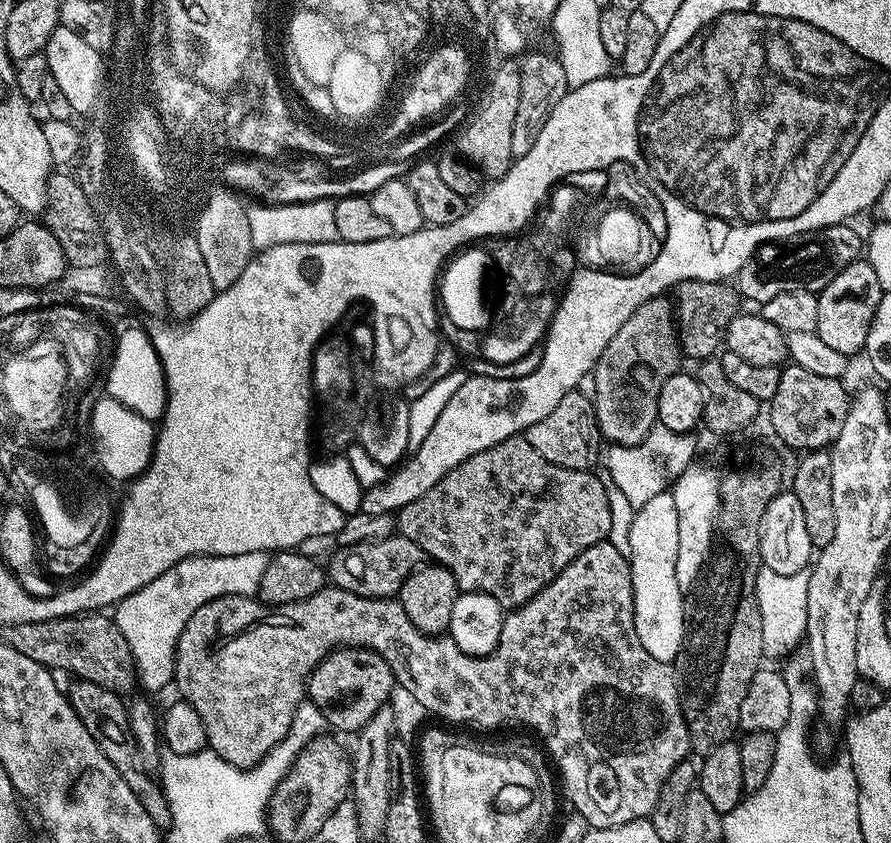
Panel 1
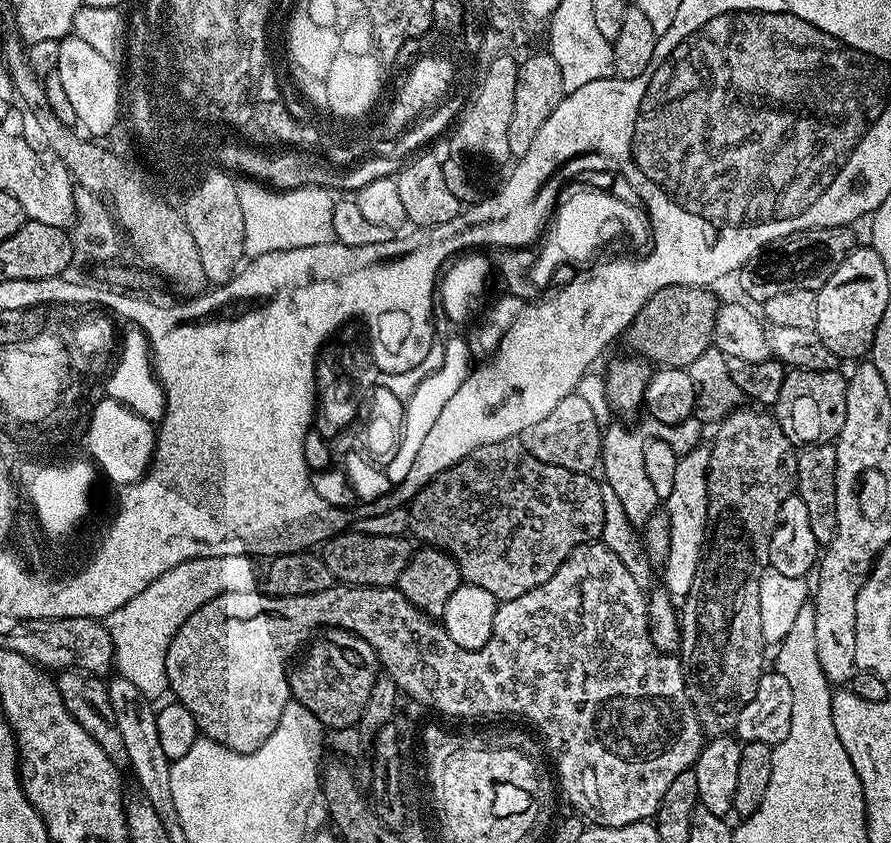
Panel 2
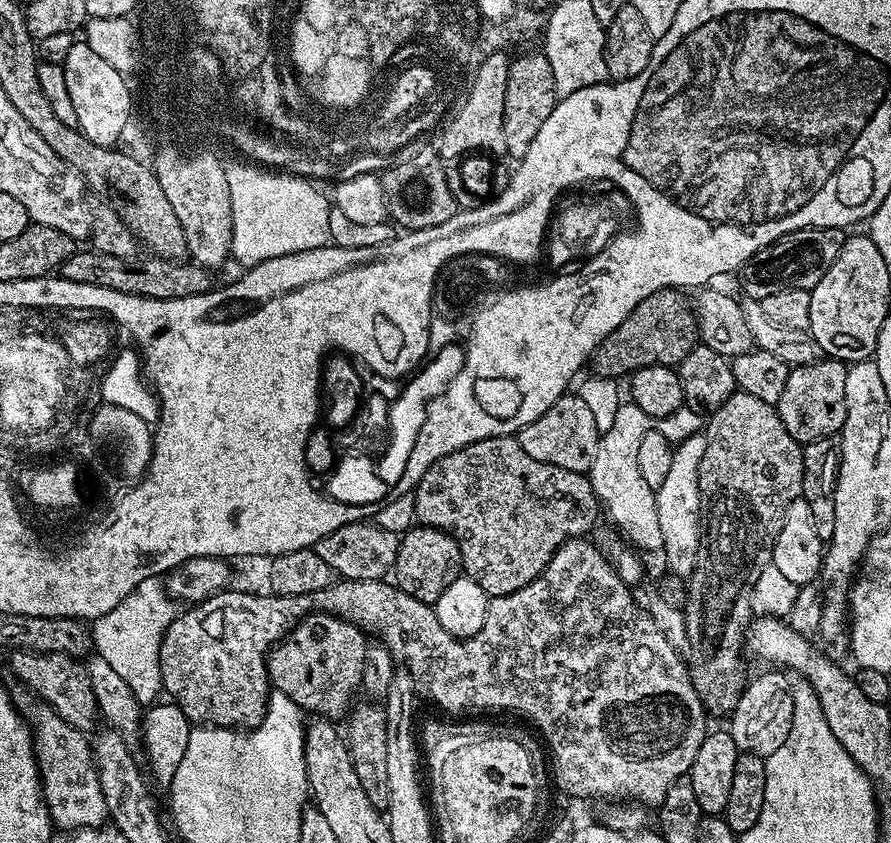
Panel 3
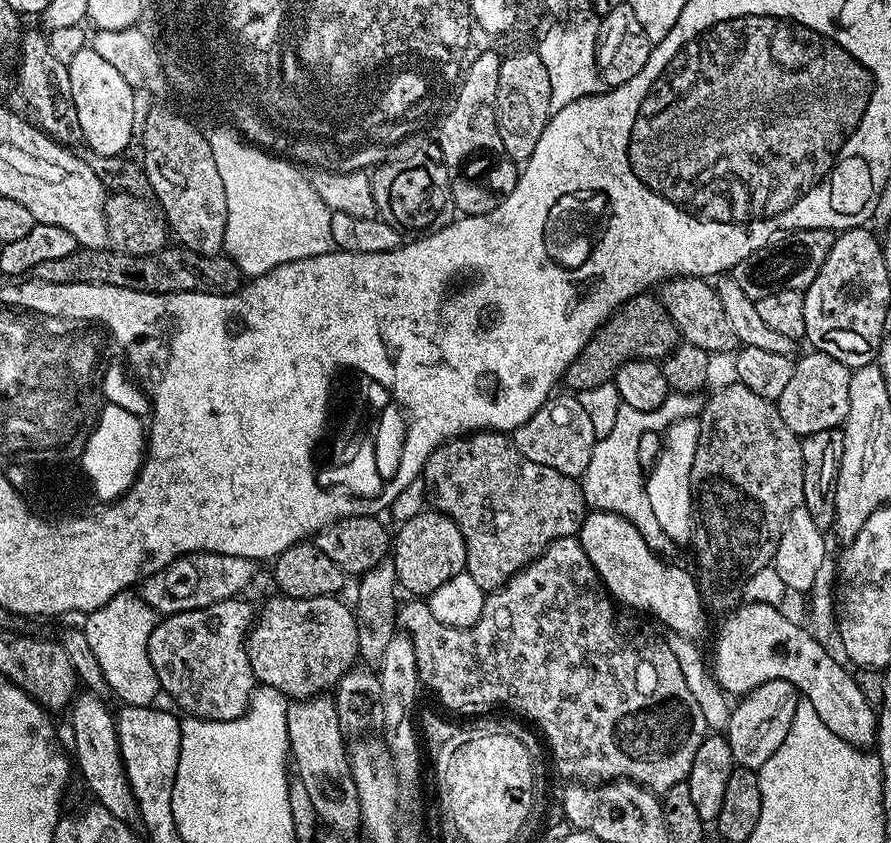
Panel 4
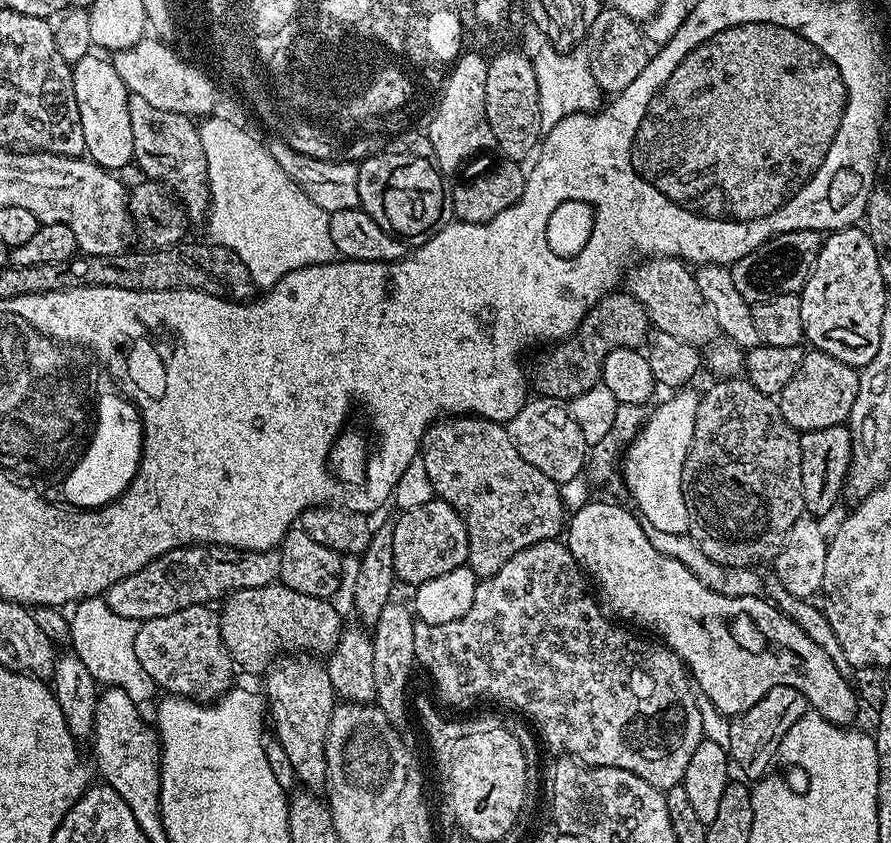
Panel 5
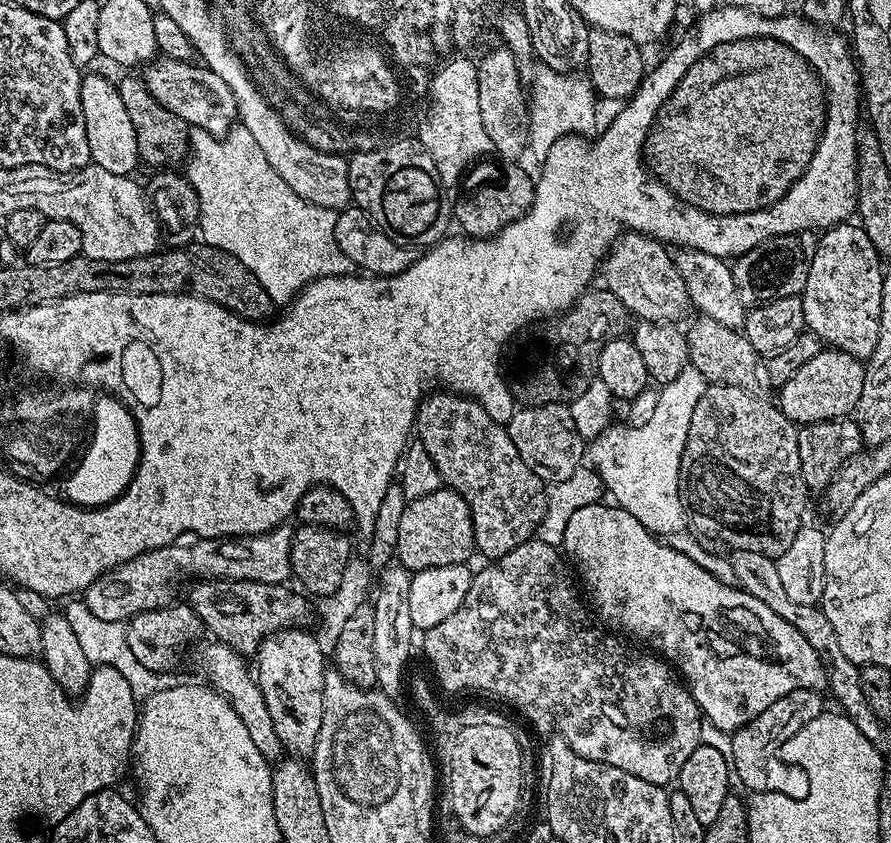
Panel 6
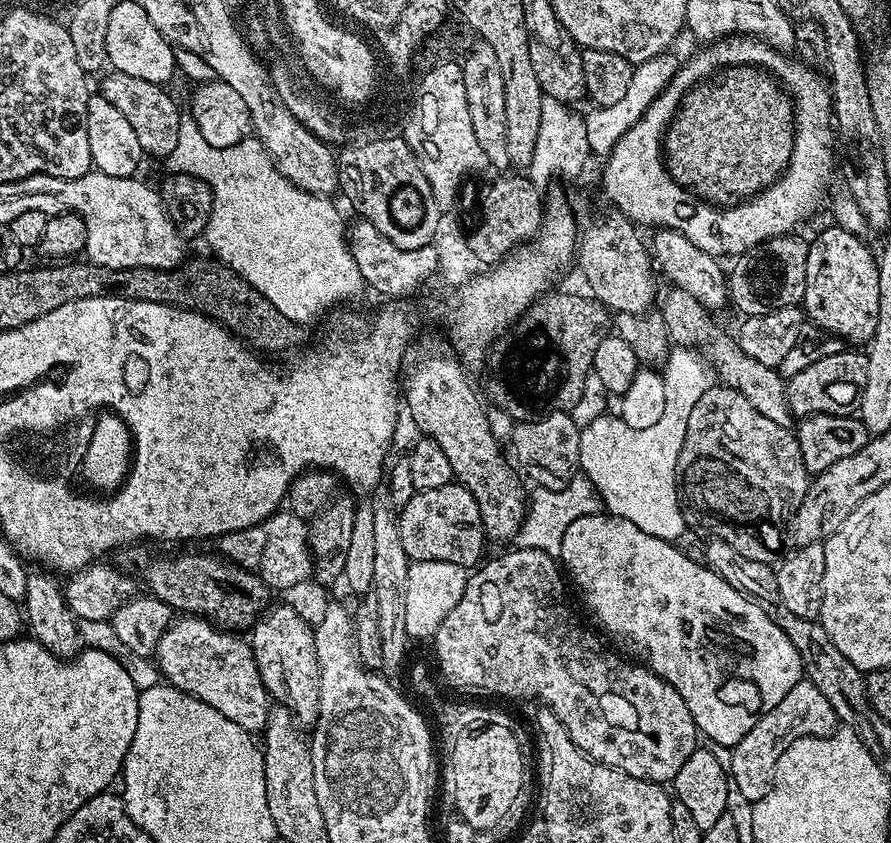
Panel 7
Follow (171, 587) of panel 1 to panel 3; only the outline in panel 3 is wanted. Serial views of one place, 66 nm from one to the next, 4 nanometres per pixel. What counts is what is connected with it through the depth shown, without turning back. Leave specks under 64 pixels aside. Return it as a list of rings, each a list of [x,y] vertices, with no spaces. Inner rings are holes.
[[[160,578],[143,580],[138,587],[114,610],[102,614],[90,628],[94,652],[110,662],[110,667],[134,692],[142,706],[151,706],[161,699],[164,692],[160,669],[160,647],[166,630],[178,615],[177,601],[168,594],[165,581]]]

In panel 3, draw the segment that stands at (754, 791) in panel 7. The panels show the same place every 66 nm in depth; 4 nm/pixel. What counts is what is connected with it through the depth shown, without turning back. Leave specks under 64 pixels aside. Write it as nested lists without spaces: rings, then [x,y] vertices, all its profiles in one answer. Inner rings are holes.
[[[768,670],[761,676],[747,681],[744,693],[740,695],[738,706],[730,713],[730,731],[736,747],[743,752],[766,758],[786,742],[786,734],[790,734],[790,722],[794,714],[794,698],[792,697],[792,680],[783,671]]]

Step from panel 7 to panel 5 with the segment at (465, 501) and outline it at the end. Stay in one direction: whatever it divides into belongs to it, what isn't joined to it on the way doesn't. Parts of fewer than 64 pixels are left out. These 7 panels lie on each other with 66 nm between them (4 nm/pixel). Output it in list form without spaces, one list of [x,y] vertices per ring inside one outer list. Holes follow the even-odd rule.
[[[434,498],[426,502],[426,506],[414,506],[414,510],[406,510],[397,515],[392,524],[394,538],[394,570],[397,581],[402,585],[419,586],[430,582],[430,578],[439,578],[442,574],[450,574],[450,570],[458,570],[468,563],[468,535],[464,519],[444,500]]]

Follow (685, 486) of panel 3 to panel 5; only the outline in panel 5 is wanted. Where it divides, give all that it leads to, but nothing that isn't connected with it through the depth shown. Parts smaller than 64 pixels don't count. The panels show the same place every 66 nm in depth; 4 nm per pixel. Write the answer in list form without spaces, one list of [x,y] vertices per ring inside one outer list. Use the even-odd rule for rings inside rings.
[[[680,390],[669,395],[672,397],[665,404],[658,405],[653,416],[651,413],[645,419],[640,433],[628,445],[622,464],[622,480],[624,476],[635,511],[650,526],[679,536],[685,535],[690,528],[682,490],[682,466],[686,466],[686,454],[694,438],[694,422],[700,405],[700,396],[688,391],[692,390]]]

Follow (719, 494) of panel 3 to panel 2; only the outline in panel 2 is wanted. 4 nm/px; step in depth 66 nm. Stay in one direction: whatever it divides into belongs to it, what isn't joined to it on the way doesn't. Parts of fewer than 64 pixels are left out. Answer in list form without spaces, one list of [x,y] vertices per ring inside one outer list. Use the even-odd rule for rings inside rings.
[[[741,406],[735,412],[731,412],[728,417],[715,429],[716,441],[710,444],[710,462],[708,463],[708,531],[706,533],[706,543],[704,552],[698,562],[698,570],[694,574],[694,586],[690,586],[690,594],[683,597],[682,606],[678,608],[679,621],[679,641],[678,641],[678,659],[680,668],[684,672],[684,689],[688,695],[688,701],[694,706],[694,714],[700,723],[701,733],[705,737],[726,736],[736,731],[738,714],[754,698],[754,690],[758,690],[758,682],[762,673],[765,671],[764,665],[764,647],[766,641],[762,634],[762,614],[760,613],[760,599],[758,590],[760,589],[760,576],[764,573],[765,568],[769,567],[768,547],[772,537],[772,529],[776,527],[776,518],[780,515],[782,502],[793,495],[796,486],[796,457],[797,449],[791,440],[786,438],[786,434],[778,426],[775,415],[766,413],[756,406]]]

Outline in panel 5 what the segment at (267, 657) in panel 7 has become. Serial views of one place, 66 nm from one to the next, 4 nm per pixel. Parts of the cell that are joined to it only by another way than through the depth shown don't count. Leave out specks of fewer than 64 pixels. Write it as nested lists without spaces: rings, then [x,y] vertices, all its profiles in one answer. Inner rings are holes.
[[[293,656],[296,657],[277,659],[268,669],[266,708],[270,713],[270,720],[272,716],[276,723],[274,738],[282,746],[282,750],[286,750],[286,758],[290,758],[290,766],[294,766],[297,781],[305,789],[316,792],[327,781],[325,740],[338,697],[333,690],[333,683],[330,682],[328,669],[323,663],[318,664],[314,661],[317,659],[310,656]]]

